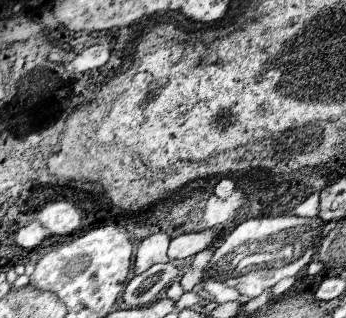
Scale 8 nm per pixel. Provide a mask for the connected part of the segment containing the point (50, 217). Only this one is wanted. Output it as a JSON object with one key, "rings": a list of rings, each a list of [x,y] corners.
{"rings":[[[50,201],[38,211],[38,221],[52,233],[52,235],[70,235],[80,225],[80,213],[70,201]]]}

